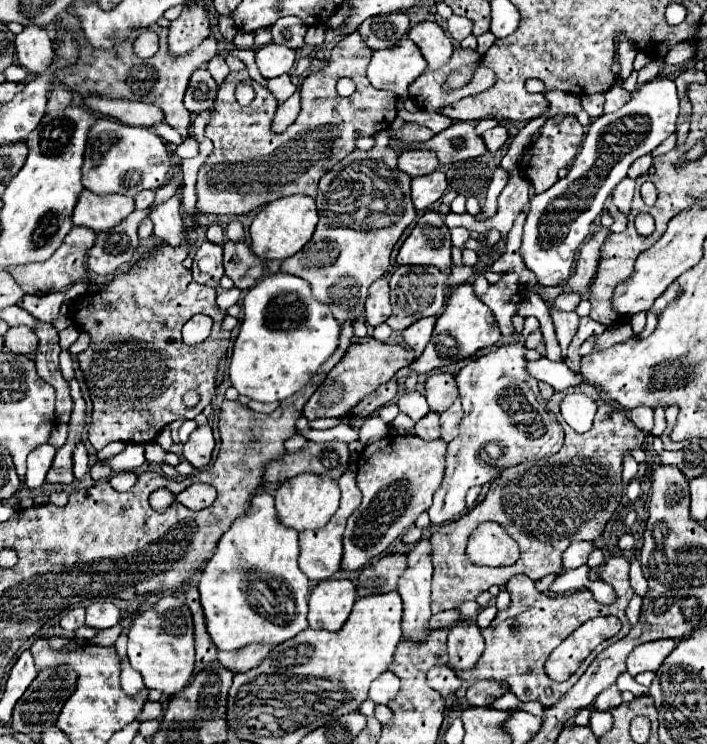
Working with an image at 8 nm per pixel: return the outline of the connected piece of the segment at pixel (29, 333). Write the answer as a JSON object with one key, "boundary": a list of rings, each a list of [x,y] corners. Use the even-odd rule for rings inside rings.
{"boundary":[[[12,327],[8,329],[8,333],[4,335],[4,345],[12,351],[12,353],[20,353],[20,355],[34,355],[38,349],[38,337],[32,329],[28,327]]]}

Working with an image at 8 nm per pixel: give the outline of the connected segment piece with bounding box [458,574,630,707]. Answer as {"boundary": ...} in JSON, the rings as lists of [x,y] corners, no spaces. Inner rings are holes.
{"boundary":[[[523,574],[512,577],[506,584],[506,590],[511,598],[508,609],[499,611],[496,619],[486,629],[482,629],[486,649],[484,649],[480,661],[466,675],[458,673],[458,677],[464,679],[464,681],[480,681],[480,679],[490,679],[490,681],[500,681],[500,683],[504,681],[504,683],[510,685],[512,693],[520,701],[540,701],[542,705],[552,707],[578,681],[582,671],[586,671],[586,667],[602,651],[602,649],[596,649],[594,653],[590,653],[590,659],[584,661],[584,669],[574,673],[572,679],[568,679],[564,683],[554,683],[550,677],[546,677],[544,663],[546,663],[550,651],[554,651],[554,647],[558,647],[560,641],[566,639],[576,629],[576,625],[584,623],[584,621],[588,621],[592,617],[598,617],[598,615],[614,615],[614,617],[618,617],[620,623],[622,623],[622,629],[620,629],[618,635],[608,639],[606,645],[612,645],[614,641],[622,639],[630,631],[630,623],[628,623],[628,619],[624,615],[624,607],[628,603],[622,603],[622,595],[624,595],[622,589],[618,591],[618,601],[612,603],[610,607],[600,605],[598,601],[594,601],[594,597],[592,597],[592,593],[588,589],[578,591],[578,593],[570,593],[570,595],[548,597],[548,595],[537,591],[534,581]],[[546,687],[552,689],[550,697],[544,695]]]}

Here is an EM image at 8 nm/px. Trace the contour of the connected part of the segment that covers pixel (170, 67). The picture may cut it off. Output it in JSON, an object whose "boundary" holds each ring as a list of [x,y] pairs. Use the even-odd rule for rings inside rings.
{"boundary":[[[160,25],[150,27],[160,35],[160,49],[154,57],[150,59],[140,59],[134,53],[134,41],[136,41],[136,31],[126,39],[122,45],[114,47],[114,51],[98,51],[92,49],[82,37],[80,37],[80,59],[74,67],[62,71],[58,75],[60,83],[64,83],[68,89],[78,91],[82,97],[90,95],[100,95],[106,99],[128,99],[128,101],[140,101],[140,103],[150,103],[160,107],[166,113],[166,123],[172,125],[174,129],[180,131],[180,135],[186,139],[189,136],[188,129],[192,125],[192,117],[189,111],[186,111],[182,99],[184,91],[188,87],[190,75],[204,67],[216,53],[216,39],[208,37],[200,47],[196,47],[196,53],[192,57],[170,57],[168,53],[168,43],[166,43],[166,29]]]}

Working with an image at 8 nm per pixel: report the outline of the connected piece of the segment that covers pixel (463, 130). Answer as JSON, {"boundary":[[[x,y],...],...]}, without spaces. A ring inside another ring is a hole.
{"boundary":[[[454,121],[448,129],[436,133],[426,143],[406,143],[398,137],[392,137],[390,147],[394,147],[394,149],[428,149],[438,155],[440,163],[456,163],[456,161],[472,159],[472,157],[486,153],[486,145],[474,133],[474,125],[470,121]]]}

